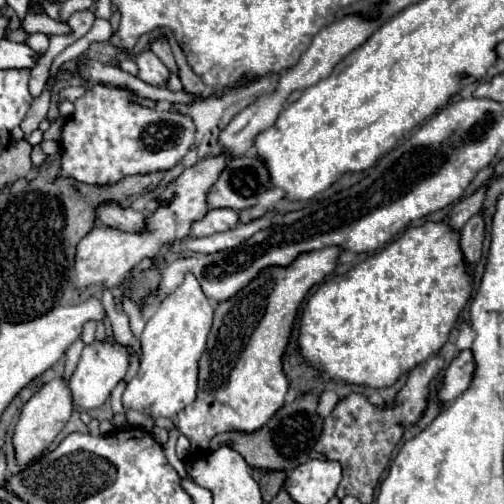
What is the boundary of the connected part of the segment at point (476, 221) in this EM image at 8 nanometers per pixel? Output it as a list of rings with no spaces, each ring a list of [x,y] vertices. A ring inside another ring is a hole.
[[[477,212],[467,220],[465,228],[461,228],[461,250],[469,264],[475,264],[481,258],[483,240],[485,240],[483,212]]]

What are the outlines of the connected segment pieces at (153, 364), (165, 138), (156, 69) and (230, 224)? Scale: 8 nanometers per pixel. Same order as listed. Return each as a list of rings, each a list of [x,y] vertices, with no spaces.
[[[187,272],[183,284],[157,304],[155,312],[145,324],[141,334],[141,366],[139,374],[127,384],[123,392],[125,408],[139,410],[149,416],[173,418],[195,400],[199,358],[205,352],[209,328],[213,324],[213,312],[215,302],[209,300],[205,292],[201,292],[197,278]]]
[[[95,84],[75,100],[75,112],[61,134],[61,174],[87,184],[113,184],[129,174],[171,170],[195,142],[195,126],[183,112],[169,112],[165,104],[147,108],[131,100],[127,88]]]
[[[151,50],[137,54],[135,62],[139,66],[139,78],[151,86],[161,86],[169,78],[169,70]]]
[[[211,208],[201,220],[195,220],[191,224],[191,232],[195,238],[211,236],[211,234],[235,228],[237,220],[239,220],[237,212],[231,208]]]

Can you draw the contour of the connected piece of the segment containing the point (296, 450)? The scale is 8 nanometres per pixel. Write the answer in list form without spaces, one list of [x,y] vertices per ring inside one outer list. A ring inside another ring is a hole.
[[[305,392],[299,396],[295,402],[285,404],[275,412],[275,416],[259,430],[255,432],[221,432],[211,438],[209,450],[215,450],[217,446],[231,446],[237,450],[247,464],[253,468],[267,468],[267,470],[293,470],[299,464],[309,460],[309,454],[315,446],[315,442],[321,436],[323,428],[323,418],[317,414],[317,404],[319,404],[319,394],[317,392]]]

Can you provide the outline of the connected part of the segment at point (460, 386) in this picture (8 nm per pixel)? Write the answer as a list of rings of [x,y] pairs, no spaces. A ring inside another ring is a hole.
[[[461,350],[459,356],[451,362],[451,368],[447,368],[445,378],[443,378],[443,388],[439,392],[439,400],[443,404],[453,402],[465,388],[469,388],[471,380],[475,374],[475,360],[471,350]]]

